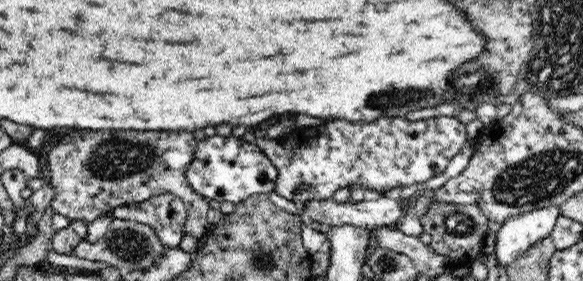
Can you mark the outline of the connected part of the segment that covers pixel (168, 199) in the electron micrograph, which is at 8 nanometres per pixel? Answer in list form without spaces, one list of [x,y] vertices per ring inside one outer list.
[[[172,193],[150,197],[142,203],[130,203],[112,209],[111,214],[120,220],[131,220],[148,225],[168,248],[178,248],[184,235],[187,210],[184,202]]]

